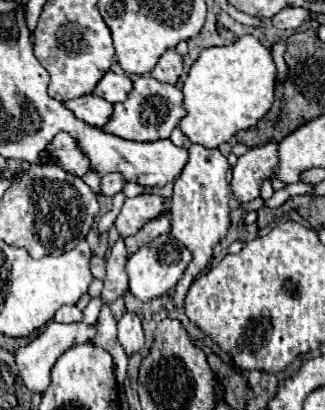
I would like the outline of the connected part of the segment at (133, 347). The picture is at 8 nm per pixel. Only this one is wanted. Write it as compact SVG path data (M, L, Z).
M128 311L118 321L118 341L124 347L128 357L144 349L146 339L144 339L144 331L142 331L142 325L140 325L140 319L136 317L136 313Z

